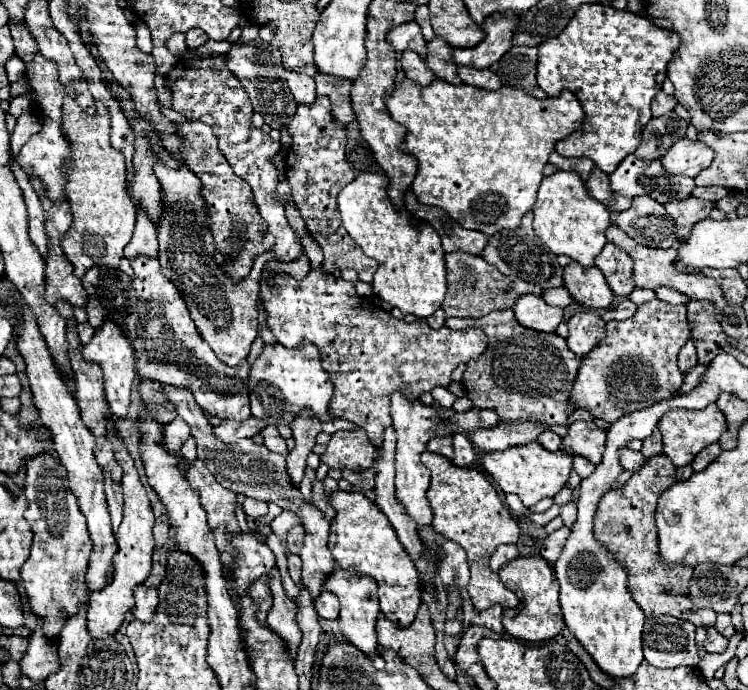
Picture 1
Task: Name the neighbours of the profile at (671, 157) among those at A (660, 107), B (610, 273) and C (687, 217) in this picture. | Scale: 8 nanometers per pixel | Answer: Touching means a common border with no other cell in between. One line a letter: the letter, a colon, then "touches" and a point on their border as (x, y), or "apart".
A: apart
B: apart
C: apart

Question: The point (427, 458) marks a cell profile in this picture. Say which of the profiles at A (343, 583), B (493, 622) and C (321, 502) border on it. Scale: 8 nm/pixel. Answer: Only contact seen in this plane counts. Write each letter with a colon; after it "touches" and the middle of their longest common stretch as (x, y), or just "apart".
A: apart
B: touches (493, 605)
C: apart

